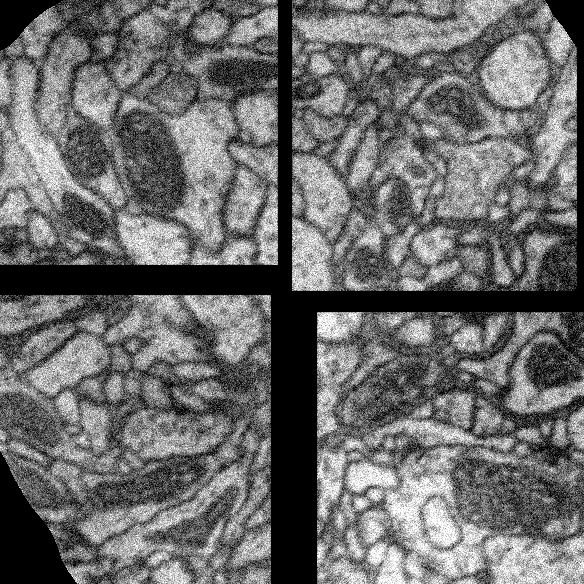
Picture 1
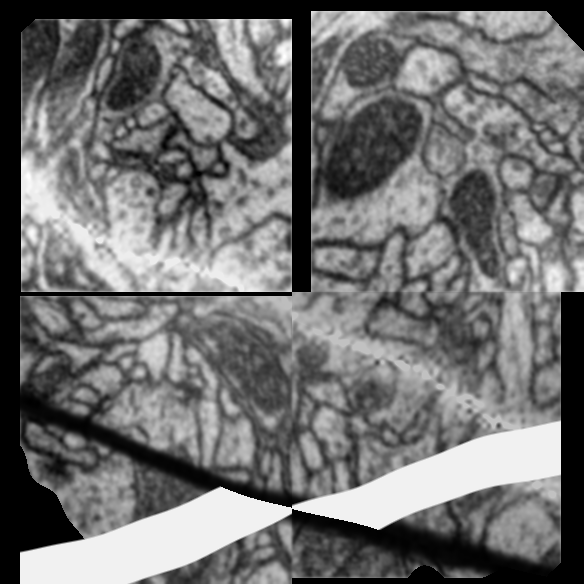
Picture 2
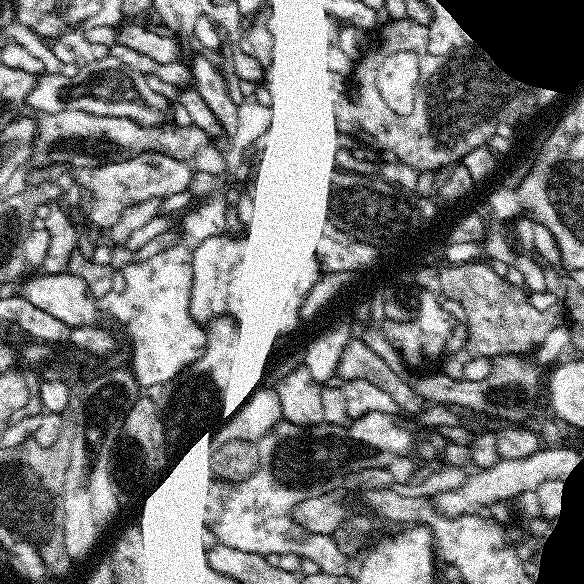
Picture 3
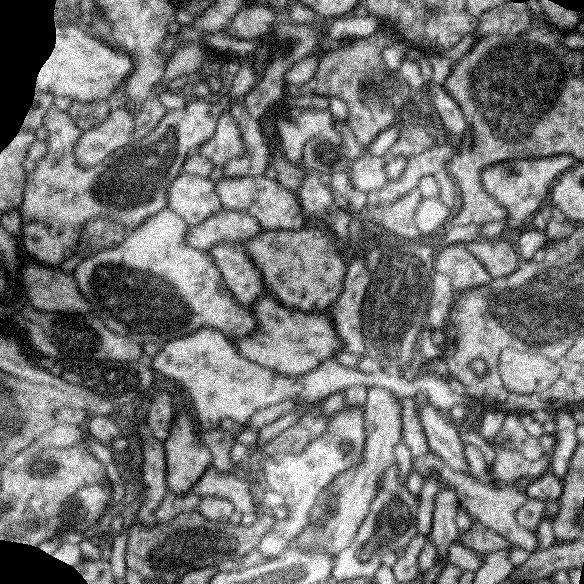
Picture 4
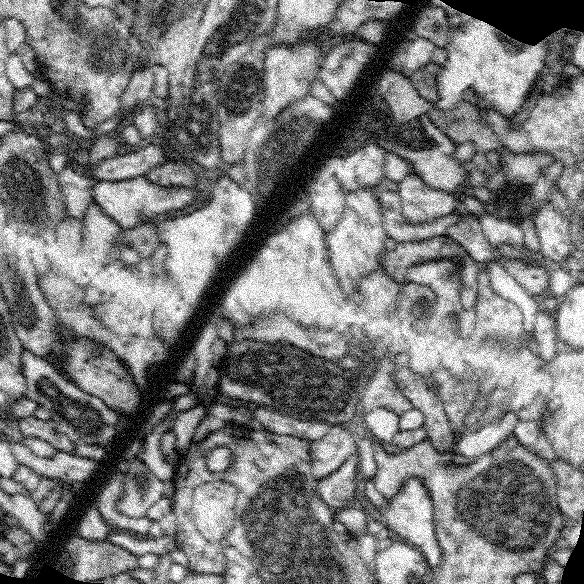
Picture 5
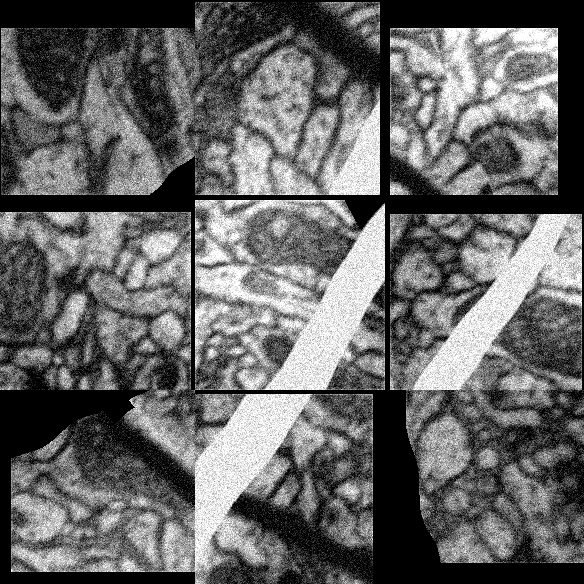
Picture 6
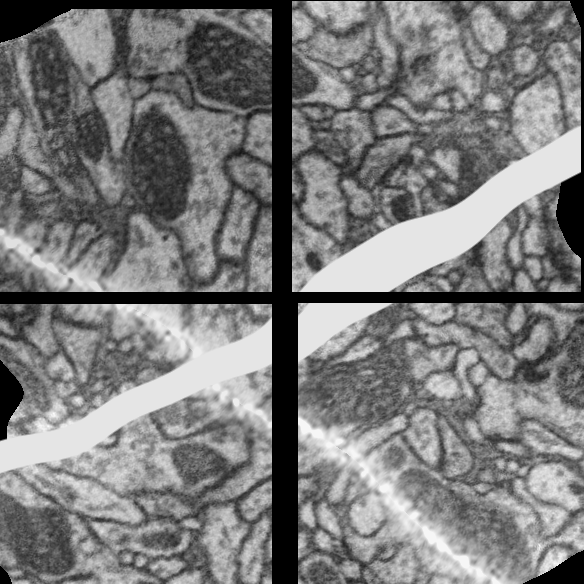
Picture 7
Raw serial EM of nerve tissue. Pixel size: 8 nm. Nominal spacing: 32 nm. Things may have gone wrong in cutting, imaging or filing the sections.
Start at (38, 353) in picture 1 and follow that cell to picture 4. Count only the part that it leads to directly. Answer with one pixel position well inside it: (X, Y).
(154, 475)

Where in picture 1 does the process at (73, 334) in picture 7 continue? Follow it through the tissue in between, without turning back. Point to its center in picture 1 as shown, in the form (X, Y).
(96, 421)

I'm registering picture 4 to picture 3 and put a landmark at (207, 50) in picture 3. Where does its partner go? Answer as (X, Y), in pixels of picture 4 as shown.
(467, 462)

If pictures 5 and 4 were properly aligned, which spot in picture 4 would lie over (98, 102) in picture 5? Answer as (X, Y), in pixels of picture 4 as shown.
(90, 479)

